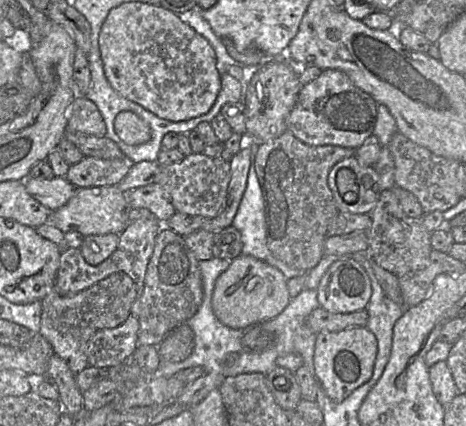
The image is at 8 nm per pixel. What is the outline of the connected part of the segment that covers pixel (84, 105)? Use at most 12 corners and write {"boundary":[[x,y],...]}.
{"boundary":[[77,96],[68,113],[67,130],[106,135],[100,111]]}

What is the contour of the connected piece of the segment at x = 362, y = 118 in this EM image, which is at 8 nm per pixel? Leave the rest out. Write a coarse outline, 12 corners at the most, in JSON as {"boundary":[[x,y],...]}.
{"boundary":[[340,70],[304,85],[286,125],[311,146],[356,149],[378,103]]}

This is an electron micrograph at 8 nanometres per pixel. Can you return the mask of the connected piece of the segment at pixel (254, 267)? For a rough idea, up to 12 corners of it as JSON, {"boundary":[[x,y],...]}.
{"boundary":[[239,255],[216,280],[211,306],[245,330],[291,297],[275,267]]}

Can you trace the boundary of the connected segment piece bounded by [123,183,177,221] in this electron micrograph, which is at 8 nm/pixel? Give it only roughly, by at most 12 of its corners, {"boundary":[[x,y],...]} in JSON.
{"boundary":[[159,184],[123,193],[130,209],[146,208],[160,221],[177,213]]}

